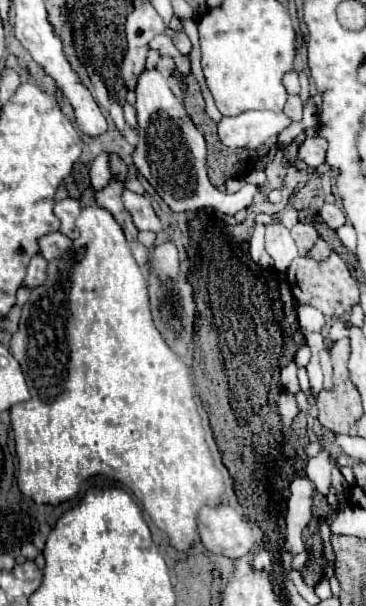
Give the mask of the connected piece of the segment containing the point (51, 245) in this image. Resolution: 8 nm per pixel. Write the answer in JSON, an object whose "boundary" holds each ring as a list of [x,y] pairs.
{"boundary":[[[50,232],[50,234],[44,234],[42,238],[38,238],[38,246],[40,246],[40,254],[46,260],[54,260],[72,246],[72,240],[60,232]]]}

